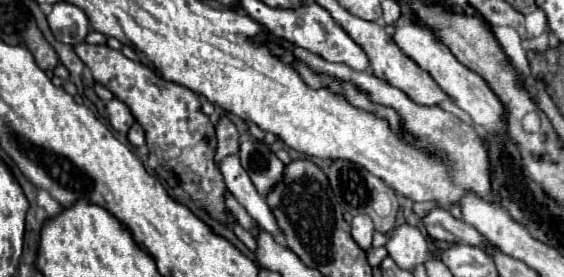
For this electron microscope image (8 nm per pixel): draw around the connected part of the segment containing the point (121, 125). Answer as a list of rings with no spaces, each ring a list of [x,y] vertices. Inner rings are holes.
[[[111,99],[107,103],[107,113],[109,113],[109,123],[115,131],[121,131],[121,133],[127,133],[129,131],[129,125],[133,125],[133,115],[129,111],[129,107],[119,101],[119,99]]]

